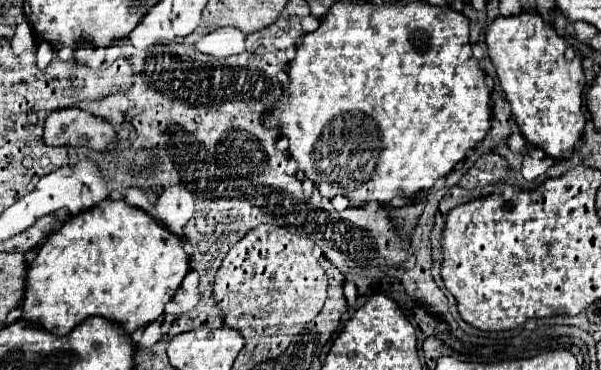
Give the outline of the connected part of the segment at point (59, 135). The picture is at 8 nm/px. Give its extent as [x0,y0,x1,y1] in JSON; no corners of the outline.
[44,107,114,149]

